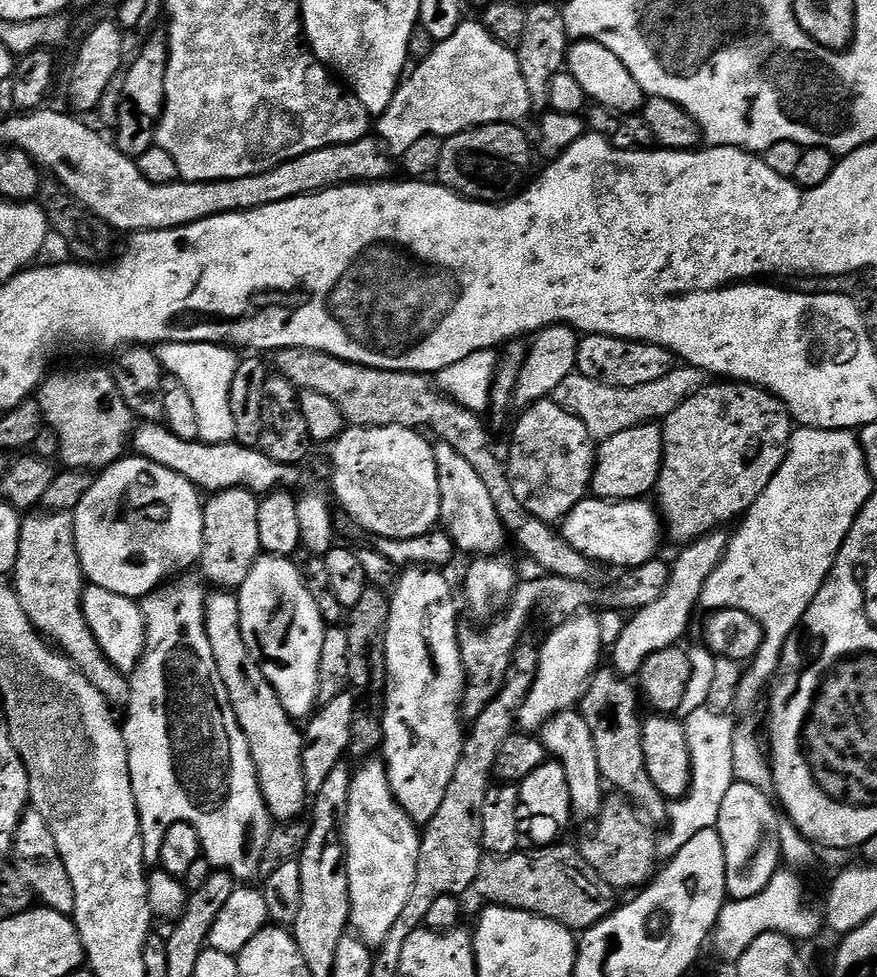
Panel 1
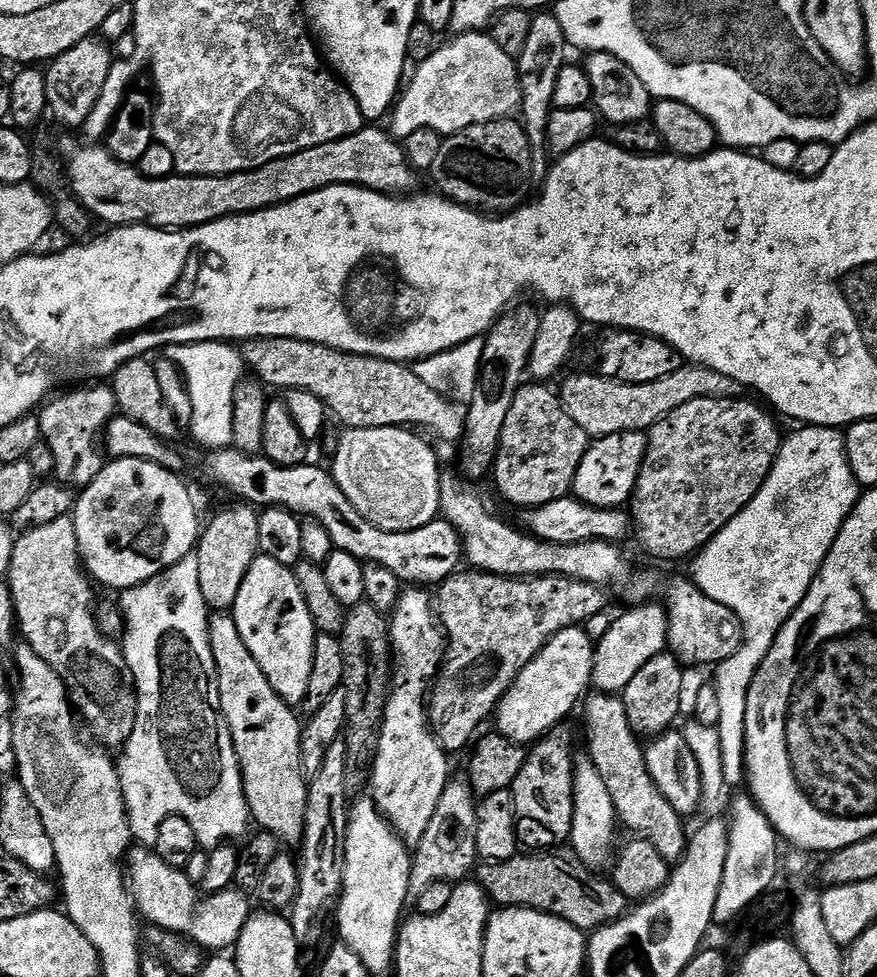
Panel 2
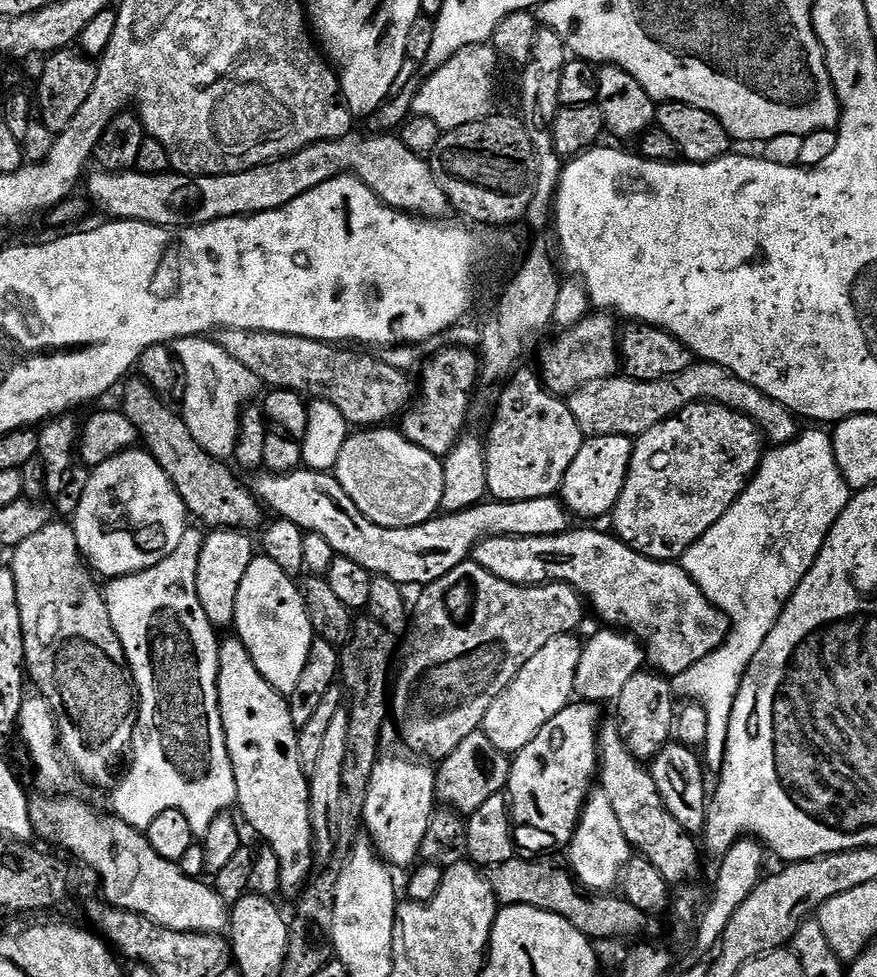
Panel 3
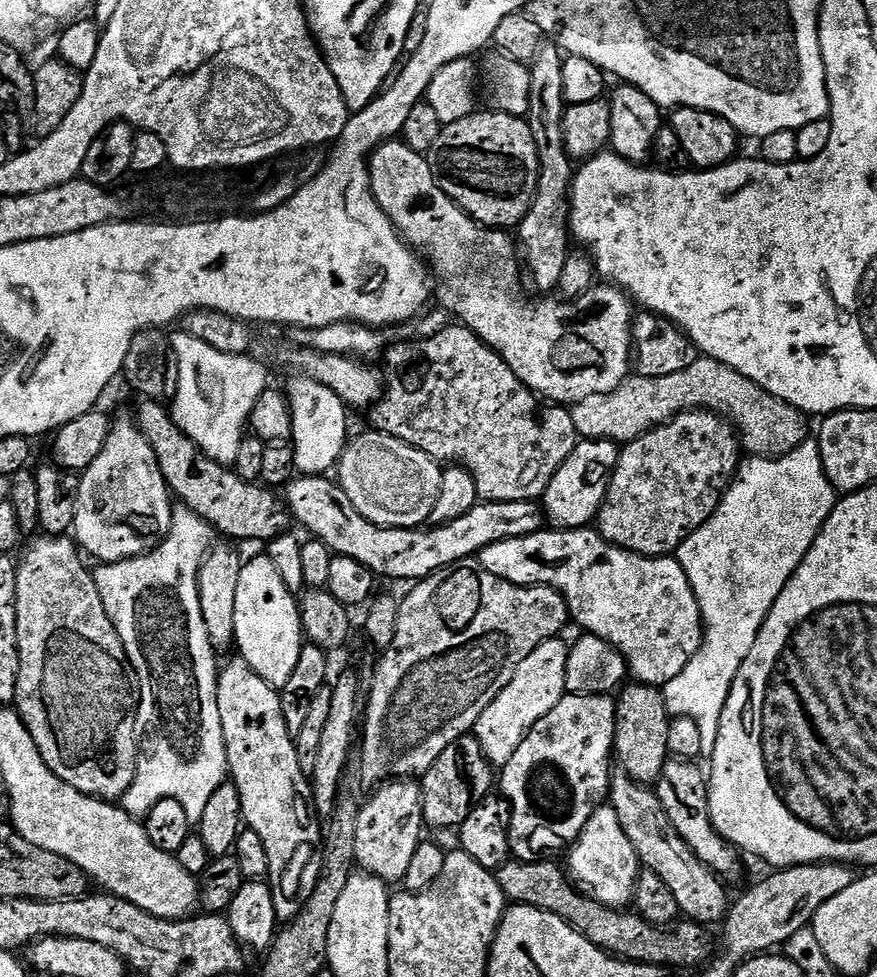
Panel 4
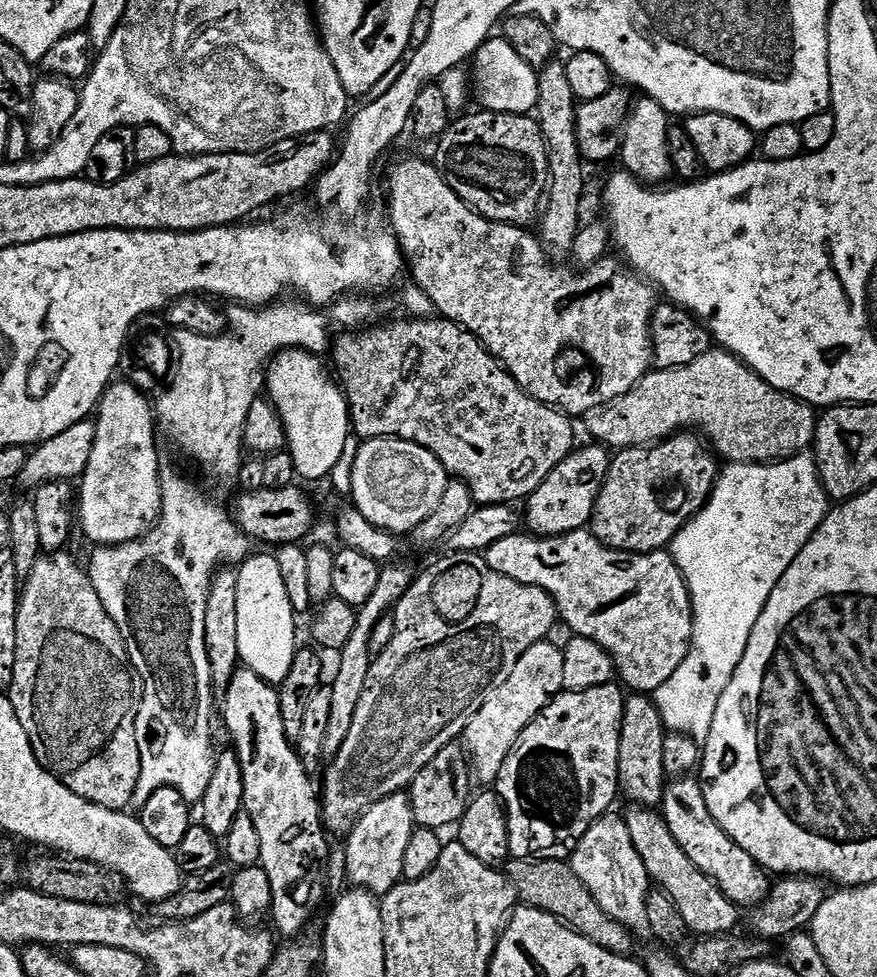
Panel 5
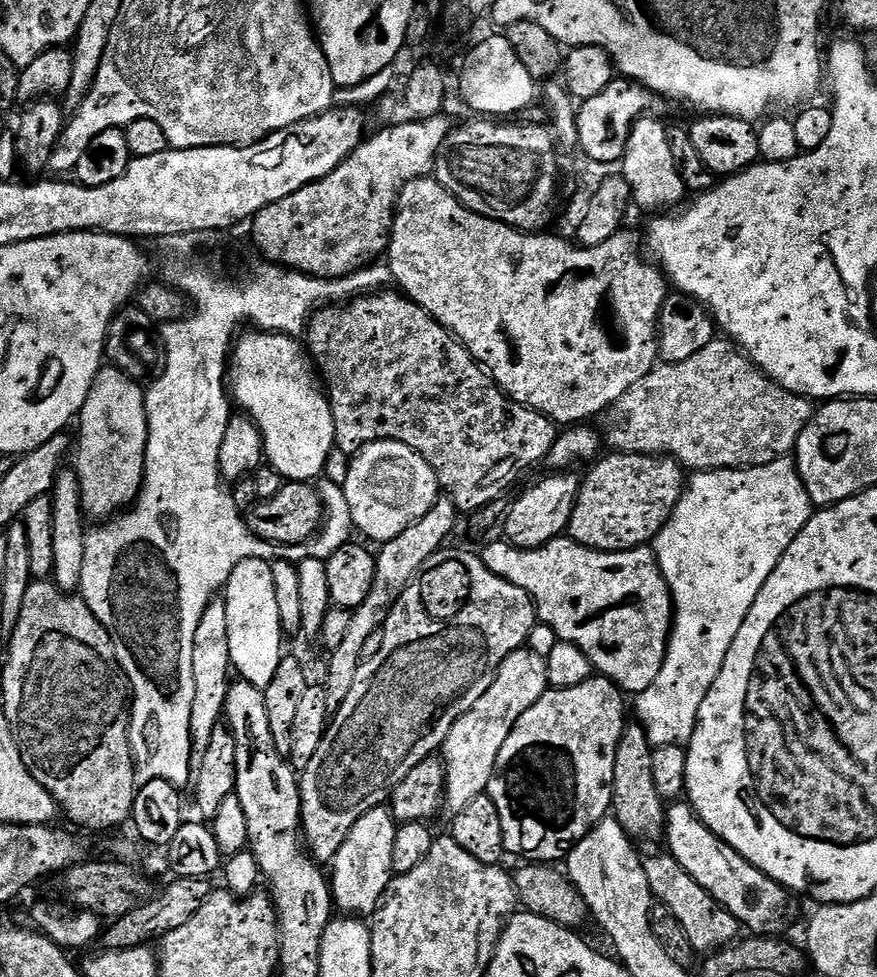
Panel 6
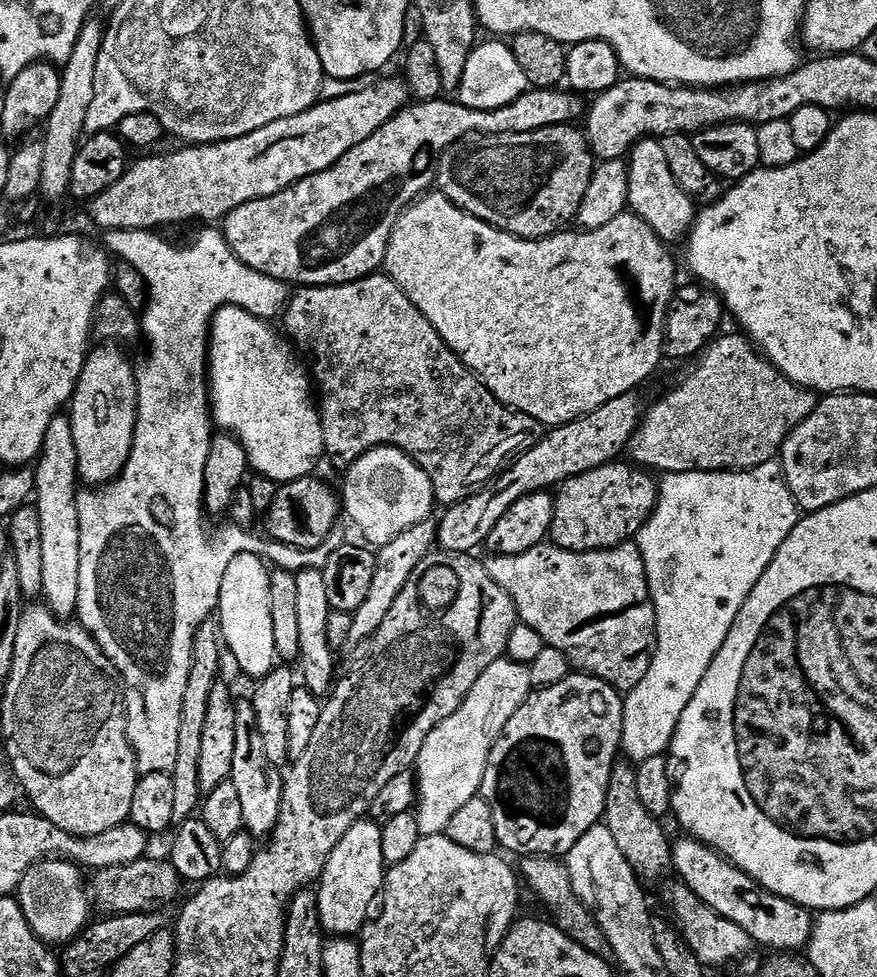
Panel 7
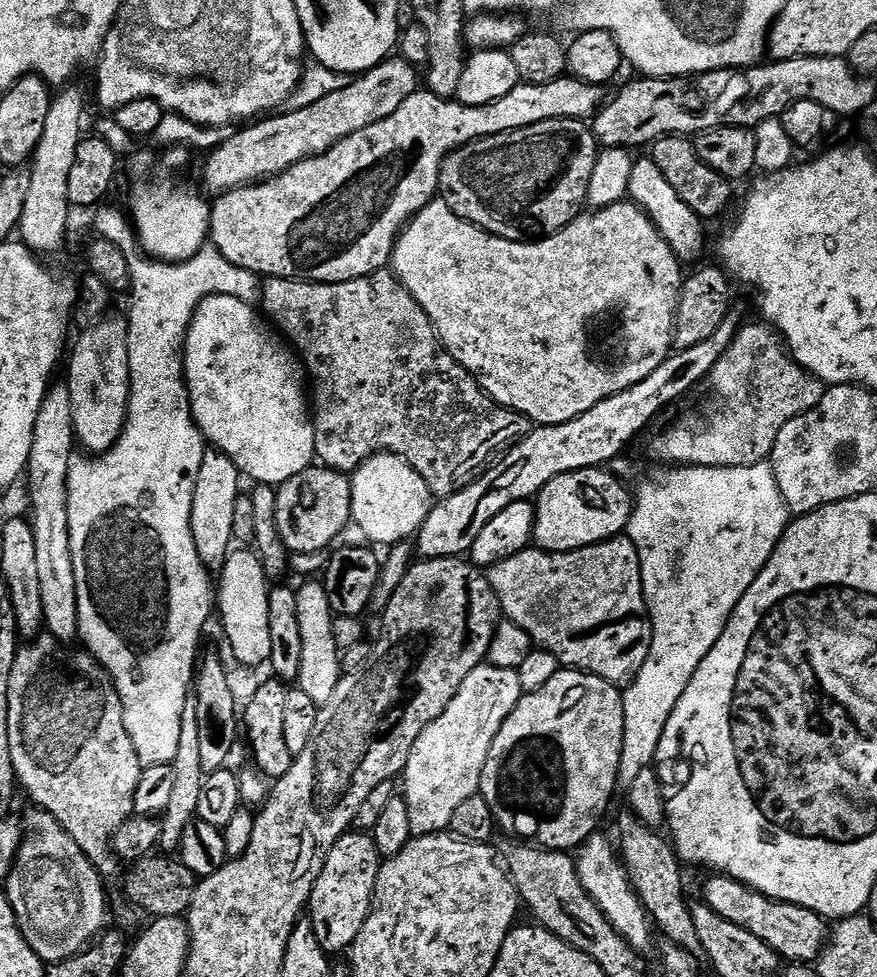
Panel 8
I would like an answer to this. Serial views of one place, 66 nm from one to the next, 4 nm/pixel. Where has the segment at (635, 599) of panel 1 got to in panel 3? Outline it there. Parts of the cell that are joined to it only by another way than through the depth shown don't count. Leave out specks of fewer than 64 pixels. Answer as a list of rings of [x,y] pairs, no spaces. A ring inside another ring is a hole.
[[[465,562],[454,566],[454,570],[450,570],[450,574],[446,574],[442,578],[438,578],[438,582],[423,585],[421,592],[424,593],[416,600],[416,613],[413,611],[410,616],[411,632],[407,637],[407,640],[409,639],[408,653],[405,654],[404,665],[400,668],[401,674],[404,675],[404,692],[408,695],[400,704],[400,728],[404,731],[405,742],[414,751],[421,752],[421,754],[416,754],[421,757],[429,756],[429,758],[424,758],[429,761],[433,760],[432,762],[439,762],[450,754],[454,754],[454,750],[458,750],[458,745],[465,738],[470,738],[470,734],[481,731],[486,718],[486,710],[490,710],[494,698],[498,698],[498,694],[502,694],[502,690],[506,690],[506,686],[510,686],[510,682],[518,674],[518,670],[522,670],[522,666],[526,662],[530,662],[530,658],[534,658],[534,654],[538,654],[538,650],[542,650],[542,646],[546,646],[546,642],[550,642],[550,638],[567,636],[577,631],[576,627],[584,620],[586,601],[579,592],[573,590],[568,584],[555,582],[540,582],[535,586],[511,584],[494,574],[490,574],[482,565],[475,562]]]

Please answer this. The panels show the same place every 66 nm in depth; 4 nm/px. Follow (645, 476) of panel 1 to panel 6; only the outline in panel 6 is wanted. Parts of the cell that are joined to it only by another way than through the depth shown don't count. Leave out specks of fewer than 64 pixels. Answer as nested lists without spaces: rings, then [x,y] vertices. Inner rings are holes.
[[[548,474],[545,480],[537,482],[533,488],[528,488],[512,505],[503,517],[503,539],[516,548],[541,548],[551,540],[563,537],[572,517],[576,505],[576,496],[580,493],[579,475],[576,474]]]

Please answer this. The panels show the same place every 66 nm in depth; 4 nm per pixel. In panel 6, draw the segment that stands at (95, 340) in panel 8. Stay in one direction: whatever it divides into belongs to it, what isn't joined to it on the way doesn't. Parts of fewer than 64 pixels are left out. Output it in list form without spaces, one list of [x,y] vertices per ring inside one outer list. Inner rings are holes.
[[[101,367],[78,417],[80,449],[74,471],[80,479],[80,502],[89,517],[112,518],[140,495],[148,445],[145,389],[120,368]]]

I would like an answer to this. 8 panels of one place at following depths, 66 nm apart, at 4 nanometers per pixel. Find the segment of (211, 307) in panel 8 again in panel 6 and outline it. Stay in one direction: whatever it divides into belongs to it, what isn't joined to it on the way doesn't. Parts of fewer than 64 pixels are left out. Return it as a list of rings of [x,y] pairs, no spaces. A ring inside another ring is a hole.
[[[251,330],[244,337],[241,335],[235,341],[234,347],[230,352],[230,396],[241,413],[246,414],[255,422],[257,430],[260,432],[261,438],[264,440],[264,454],[267,463],[280,476],[284,477],[288,482],[312,482],[315,476],[323,470],[328,464],[328,455],[334,452],[336,448],[336,427],[334,426],[334,414],[332,407],[328,401],[325,389],[322,387],[321,381],[318,379],[317,369],[314,367],[314,361],[311,356],[307,355],[302,347],[299,339],[291,336],[283,335],[279,332],[265,332],[263,330]]]

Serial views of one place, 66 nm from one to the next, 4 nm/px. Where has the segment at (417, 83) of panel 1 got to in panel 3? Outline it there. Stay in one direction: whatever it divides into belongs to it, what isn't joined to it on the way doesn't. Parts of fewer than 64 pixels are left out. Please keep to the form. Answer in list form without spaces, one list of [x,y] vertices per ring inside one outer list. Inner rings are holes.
[[[475,44],[458,50],[454,58],[447,60],[438,71],[427,77],[429,80],[420,89],[415,89],[411,111],[417,117],[430,119],[442,130],[461,128],[470,122],[486,119],[494,112],[496,64],[498,57],[488,44]]]

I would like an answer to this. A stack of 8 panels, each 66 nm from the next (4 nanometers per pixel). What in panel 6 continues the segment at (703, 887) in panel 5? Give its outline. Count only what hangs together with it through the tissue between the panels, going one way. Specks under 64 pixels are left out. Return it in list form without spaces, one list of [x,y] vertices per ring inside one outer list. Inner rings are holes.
[[[662,852],[660,856],[647,857],[644,860],[644,869],[653,899],[664,905],[665,909],[678,921],[694,951],[707,954],[737,939],[739,935],[737,932],[740,931],[739,921],[721,907],[720,903],[713,899],[702,886],[694,882],[694,878],[687,874],[669,853]]]

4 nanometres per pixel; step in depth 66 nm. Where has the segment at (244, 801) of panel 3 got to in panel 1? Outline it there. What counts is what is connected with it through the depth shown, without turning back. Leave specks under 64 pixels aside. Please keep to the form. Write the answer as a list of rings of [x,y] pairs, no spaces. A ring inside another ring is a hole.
[[[212,590],[207,593],[204,606],[204,629],[210,640],[210,650],[214,654],[214,662],[218,666],[218,674],[224,683],[226,699],[232,703],[240,729],[248,743],[252,755],[252,764],[256,767],[256,778],[260,787],[260,798],[263,807],[276,820],[292,820],[304,808],[304,771],[302,770],[302,750],[304,737],[301,729],[295,728],[293,717],[282,706],[278,694],[270,686],[270,682],[262,674],[256,660],[248,652],[246,642],[240,629],[240,598],[230,590]]]

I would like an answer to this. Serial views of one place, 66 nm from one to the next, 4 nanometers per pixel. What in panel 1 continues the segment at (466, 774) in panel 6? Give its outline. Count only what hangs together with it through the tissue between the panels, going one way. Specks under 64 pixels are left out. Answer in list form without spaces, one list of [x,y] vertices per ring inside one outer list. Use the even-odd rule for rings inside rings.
[[[585,610],[567,617],[548,636],[548,641],[538,648],[536,676],[520,709],[516,711],[517,725],[525,733],[536,734],[548,720],[558,713],[575,709],[584,699],[584,693],[600,664],[600,620]]]

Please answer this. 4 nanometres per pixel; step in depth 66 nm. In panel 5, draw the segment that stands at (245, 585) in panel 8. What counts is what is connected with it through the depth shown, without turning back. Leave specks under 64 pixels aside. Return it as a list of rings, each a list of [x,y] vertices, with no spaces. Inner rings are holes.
[[[249,555],[248,559],[239,565],[236,572],[236,642],[239,663],[247,671],[254,673],[259,680],[265,680],[270,686],[283,683],[292,666],[292,661],[298,653],[296,646],[296,624],[292,621],[294,611],[288,598],[285,579],[276,561],[275,555]]]

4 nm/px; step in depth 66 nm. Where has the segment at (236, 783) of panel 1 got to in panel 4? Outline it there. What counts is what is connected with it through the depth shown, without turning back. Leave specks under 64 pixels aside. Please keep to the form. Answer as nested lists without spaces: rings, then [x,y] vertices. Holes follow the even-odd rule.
[[[176,506],[172,509],[172,531],[156,545],[152,551],[144,556],[135,556],[129,560],[119,560],[116,564],[101,563],[100,569],[95,569],[96,585],[98,594],[106,606],[106,614],[110,622],[118,630],[118,634],[124,643],[124,649],[128,655],[128,661],[132,663],[132,669],[136,672],[136,683],[138,685],[138,695],[140,698],[140,707],[136,710],[136,738],[138,747],[136,750],[136,777],[130,786],[130,790],[122,797],[122,807],[125,812],[137,818],[143,818],[148,815],[151,808],[163,800],[173,800],[182,802],[182,810],[186,810],[189,821],[199,822],[203,818],[203,811],[211,796],[220,785],[225,783],[228,771],[228,755],[224,745],[224,735],[222,734],[222,718],[218,714],[218,698],[216,697],[216,682],[218,679],[218,653],[208,644],[208,635],[206,634],[206,622],[202,622],[202,602],[200,601],[200,591],[198,590],[198,574],[200,573],[200,563],[208,555],[213,547],[214,530],[194,510],[183,506]]]

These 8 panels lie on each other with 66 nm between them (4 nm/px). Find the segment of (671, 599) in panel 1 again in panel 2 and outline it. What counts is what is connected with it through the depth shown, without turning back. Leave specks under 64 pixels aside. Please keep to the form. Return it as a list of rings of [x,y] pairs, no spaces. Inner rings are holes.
[[[653,602],[624,612],[594,644],[591,687],[600,694],[620,694],[638,670],[668,648],[668,613]]]

